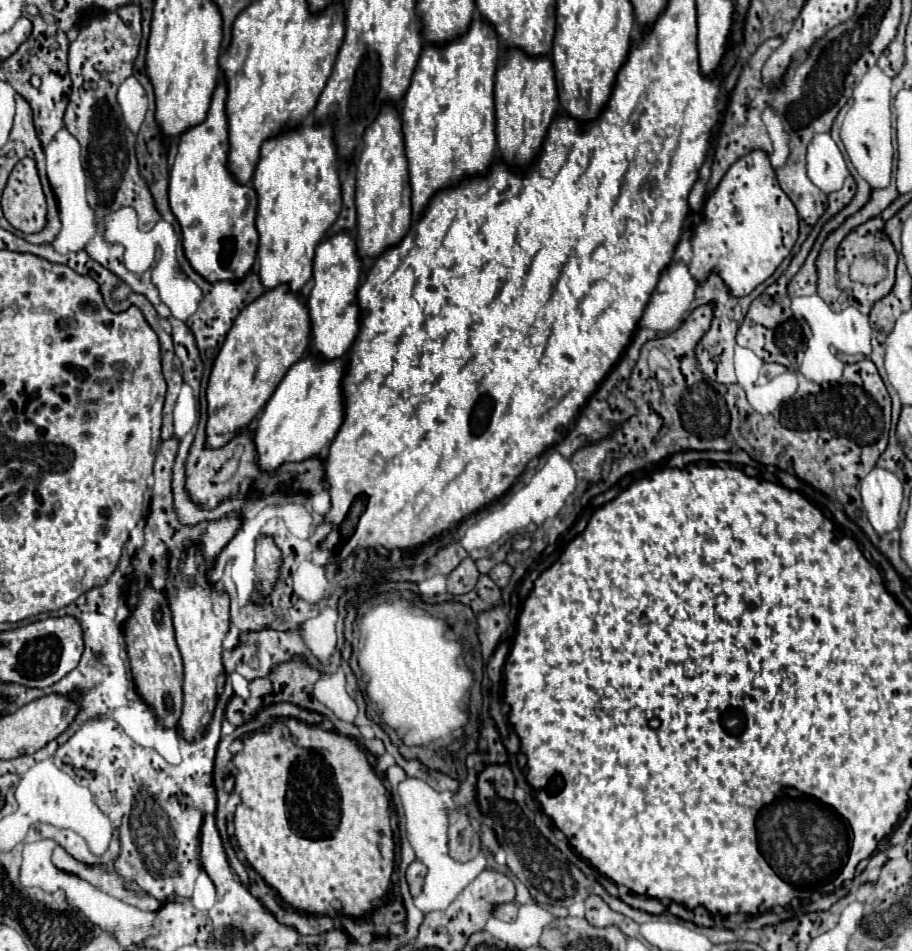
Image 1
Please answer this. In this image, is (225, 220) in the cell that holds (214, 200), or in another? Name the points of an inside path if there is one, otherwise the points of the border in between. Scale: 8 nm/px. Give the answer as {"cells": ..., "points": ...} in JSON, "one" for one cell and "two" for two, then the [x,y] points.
{"cells":"one","points":[[219,219]]}

